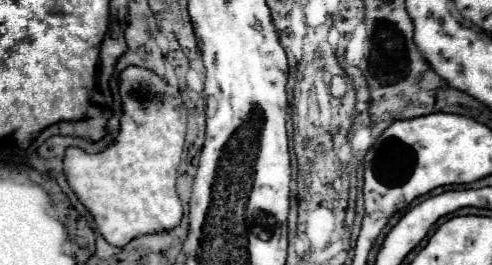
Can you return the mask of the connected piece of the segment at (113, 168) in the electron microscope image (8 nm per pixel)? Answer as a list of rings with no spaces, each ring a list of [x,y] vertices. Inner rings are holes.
[[[131,66],[123,70],[119,78],[119,92],[123,98],[123,118],[115,144],[99,154],[85,154],[79,148],[67,148],[63,164],[71,190],[93,216],[97,230],[111,246],[123,248],[137,236],[167,232],[177,228],[181,222],[181,200],[175,192],[175,180],[185,144],[187,112],[181,104],[179,90],[171,88],[163,78],[147,68]]]

